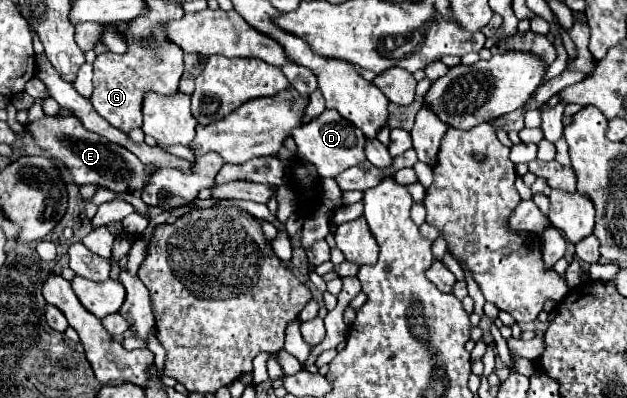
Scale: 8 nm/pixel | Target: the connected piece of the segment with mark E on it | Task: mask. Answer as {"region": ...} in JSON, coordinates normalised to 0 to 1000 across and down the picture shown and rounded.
{"region":[[[91,289],[91,294],[65,294],[56,304],[40,309],[43,334],[56,354],[56,364],[65,369],[69,384],[75,384],[81,399],[94,405],[110,435],[113,450],[123,465],[164,465],[180,480],[219,480],[228,475],[234,460],[231,415],[222,405],[219,389],[203,379],[199,369],[190,369],[187,359],[177,359],[174,349],[164,349],[161,339],[152,339],[145,329],[136,329],[132,309],[120,299],[120,289]]]}

